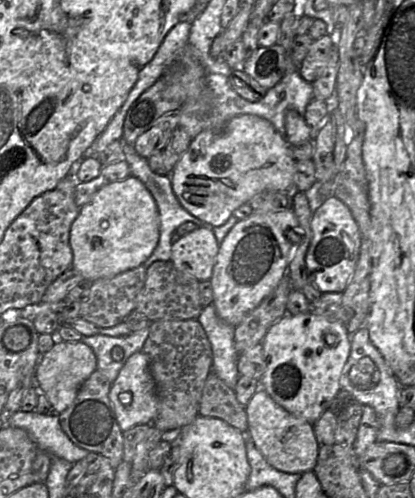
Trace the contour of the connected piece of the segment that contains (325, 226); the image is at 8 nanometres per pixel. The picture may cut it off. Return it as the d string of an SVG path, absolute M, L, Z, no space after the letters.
M330 196L313 212L310 228L312 237L305 255L308 283L322 294L343 293L359 257L361 235L357 223L348 207L335 196Z

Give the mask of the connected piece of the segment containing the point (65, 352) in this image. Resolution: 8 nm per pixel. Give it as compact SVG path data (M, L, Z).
M56 340L52 348L39 359L34 372L34 385L47 397L54 408L54 413L60 414L73 403L81 385L95 370L97 358L88 345L82 341Z

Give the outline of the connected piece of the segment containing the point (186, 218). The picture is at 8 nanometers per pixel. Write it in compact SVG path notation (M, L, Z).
M122 142L122 148L124 153L124 160L128 163L130 168L130 174L138 178L146 186L146 188L152 194L158 209L159 240L152 254L143 263L144 268L148 269L150 265L156 261L169 261L171 259L171 246L172 246L171 236L173 232L177 229L177 227L179 227L181 224L185 222L193 222L198 227L206 227L206 226L204 226L205 224L204 222L202 222L195 216L191 215L181 206L172 190L170 176L158 175L154 173L149 167L147 158L141 157L136 152L134 145L129 145L125 142Z

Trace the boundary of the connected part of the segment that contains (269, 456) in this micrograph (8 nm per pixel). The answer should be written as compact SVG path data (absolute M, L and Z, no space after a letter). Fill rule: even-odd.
M263 388L257 390L245 407L249 435L272 467L286 473L313 471L318 461L318 443L313 424L289 413Z

